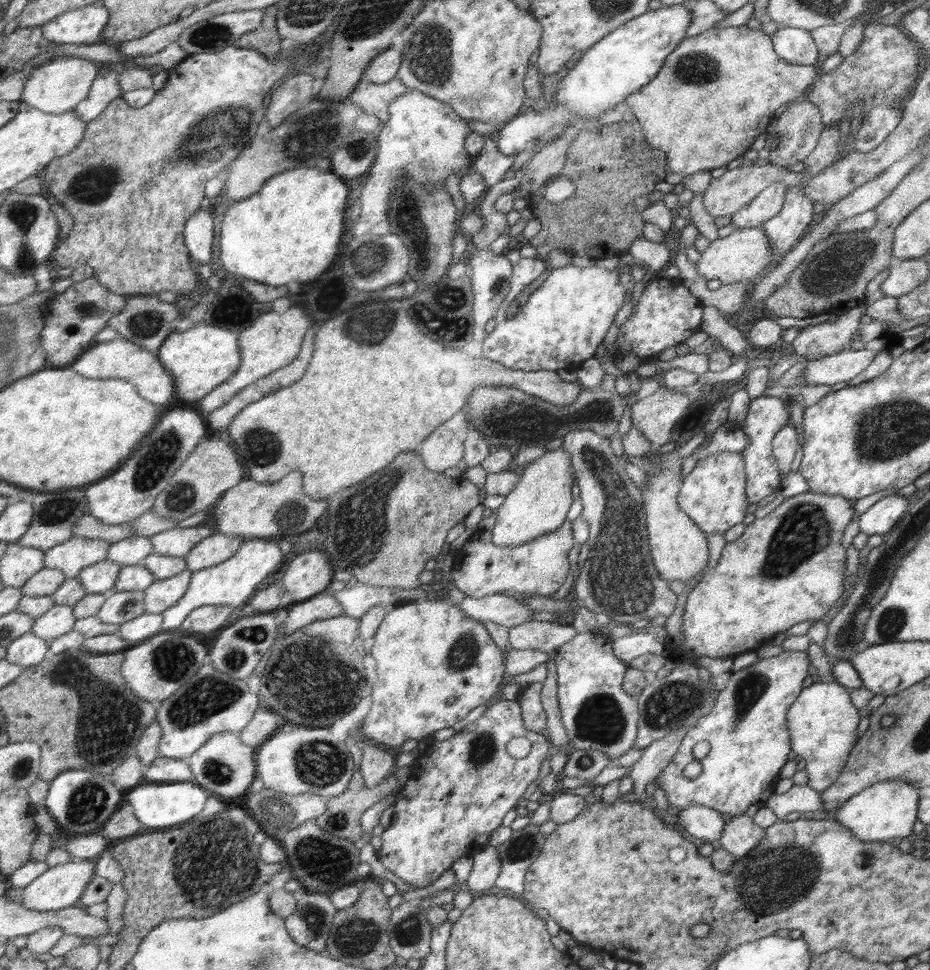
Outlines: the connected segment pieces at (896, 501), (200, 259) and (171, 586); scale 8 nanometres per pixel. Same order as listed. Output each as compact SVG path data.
M887 495L858 517L860 532L868 536L886 534L906 512L909 499L902 495Z
M209 206L200 209L191 216L184 230L188 252L198 264L206 264L212 258L213 218Z
M188 569L152 583L143 590L144 610L149 614L161 614L180 600L190 584L192 572Z

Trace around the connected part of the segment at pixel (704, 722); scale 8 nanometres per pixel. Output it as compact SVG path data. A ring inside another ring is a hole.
M787 650L781 652L778 656L758 659L754 664L743 668L739 671L732 672L728 683L726 683L725 687L717 693L717 699L710 714L707 714L704 718L701 718L696 726L690 726L687 733L684 735L684 738L681 740L679 744L678 750L676 754L672 757L672 760L668 763L668 766L657 776L658 784L664 790L666 794L666 798L670 804L670 808L674 811L684 810L684 808L692 808L695 806L706 806L706 808L710 808L720 812L722 814L729 814L732 817L738 816L738 814L744 815L746 813L746 808L748 806L763 804L764 801L770 797L775 792L775 787L777 782L779 781L779 773L781 772L782 766L786 764L791 758L792 750L791 750L791 736L788 730L788 722L787 722L787 712L788 709L792 706L792 703L796 700L796 697L800 694L800 691L803 689L802 684L804 684L804 678L808 676L808 666L810 661L807 657L806 651L799 650ZM701 740L706 740L706 742L710 743L710 751L706 756L700 760L697 760L702 764L702 770L697 778L687 778L684 776L684 768L686 768L687 764L690 762L694 762L696 760L694 755L692 755L692 748L698 744Z

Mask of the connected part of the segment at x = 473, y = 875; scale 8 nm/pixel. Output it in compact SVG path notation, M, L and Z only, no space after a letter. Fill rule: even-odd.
M488 846L483 852L478 852L473 857L473 870L464 882L464 889L471 893L481 894L484 890L495 886L502 871L502 860L496 847Z

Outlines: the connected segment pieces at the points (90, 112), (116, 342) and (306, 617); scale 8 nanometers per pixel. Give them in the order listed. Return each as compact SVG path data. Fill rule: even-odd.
M106 70L99 74L92 83L86 99L74 109L84 122L97 117L115 98L122 96L119 85L119 74L114 70Z
M116 338L111 342L100 342L92 350L86 350L82 356L72 364L80 376L91 379L126 379L135 385L140 396L152 404L168 404L174 398L175 377L163 362L158 362L156 354L141 348L128 340Z
M320 593L306 602L292 606L287 618L282 623L285 635L292 634L295 630L318 620L341 616L343 608L336 597Z

